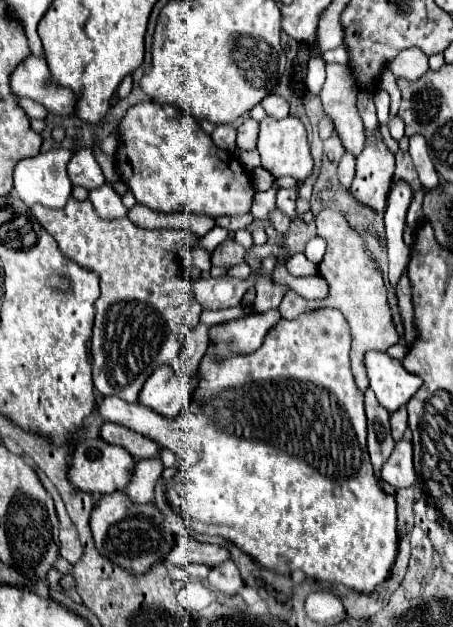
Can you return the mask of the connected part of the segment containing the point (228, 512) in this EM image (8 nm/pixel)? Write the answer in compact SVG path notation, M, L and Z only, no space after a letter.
M316 309L312 313L302 313L292 321L288 321L288 319L278 321L278 325L274 325L274 329L270 329L270 333L266 333L266 337L264 337L262 345L256 349L256 353L232 355L224 361L214 361L214 357L210 357L210 353L206 353L200 363L200 371L202 371L200 387L194 393L192 401L186 405L186 409L174 419L166 419L142 403L126 403L120 397L104 397L100 401L100 405L96 405L94 413L98 417L102 417L104 421L112 421L112 423L124 425L136 433L152 437L160 447L170 449L178 455L184 473L180 475L178 481L172 483L174 489L172 489L170 501L174 507L178 507L178 511L194 527L196 533L220 535L220 537L232 541L234 545L238 545L244 553L254 557L260 565L264 565L276 573L290 575L292 571L298 569L306 577L314 577L318 581L342 585L342 587L354 589L358 593L372 593L384 579L390 577L390 571L392 571L392 565L394 565L394 559L398 553L398 533L396 533L396 541L366 541L366 539L372 535L392 537L392 531L396 531L396 499L394 499L394 495L388 495L378 487L378 481L376 481L372 465L370 465L370 457L368 457L368 449L366 449L364 395L354 385L348 353L350 353L350 329L348 329L342 313L338 313L338 309Z

